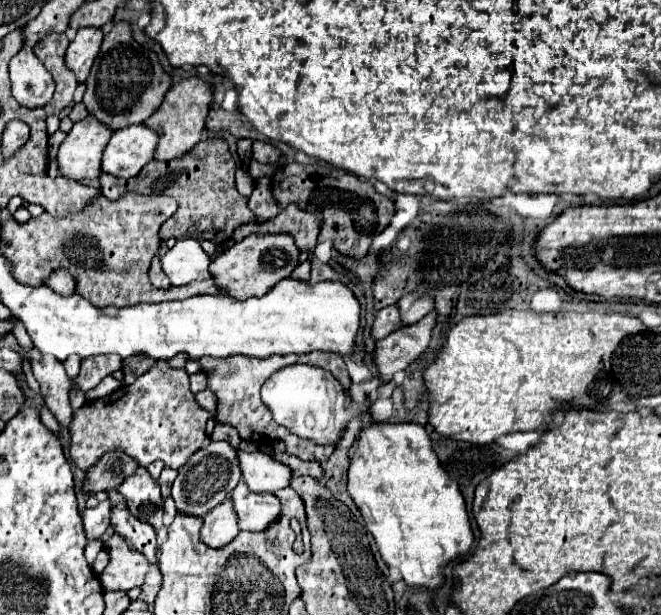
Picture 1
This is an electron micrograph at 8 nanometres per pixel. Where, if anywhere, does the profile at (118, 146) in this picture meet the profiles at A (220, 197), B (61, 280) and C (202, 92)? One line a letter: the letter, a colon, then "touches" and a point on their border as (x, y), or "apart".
A: touches (130, 177)
B: apart
C: touches (157, 137)

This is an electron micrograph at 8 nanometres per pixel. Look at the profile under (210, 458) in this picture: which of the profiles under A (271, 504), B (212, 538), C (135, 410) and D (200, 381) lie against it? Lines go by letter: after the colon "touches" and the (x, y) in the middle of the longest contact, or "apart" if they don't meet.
A: touches (233, 489)
B: touches (215, 507)
C: touches (191, 456)
D: apart

